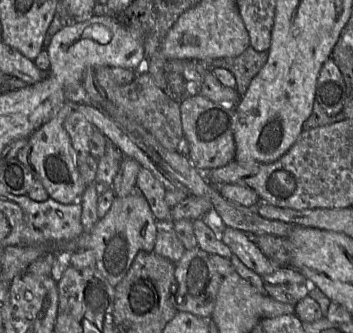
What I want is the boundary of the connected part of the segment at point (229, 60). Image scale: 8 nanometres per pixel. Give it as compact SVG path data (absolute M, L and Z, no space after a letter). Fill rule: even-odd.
M249 45L237 56L217 58L205 63L208 68L218 67L231 71L235 76L236 90L242 96L268 60L268 52L269 50L257 51Z

